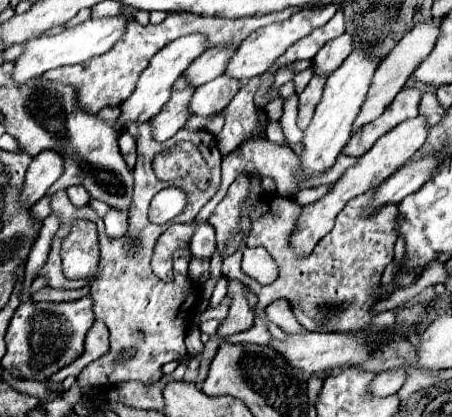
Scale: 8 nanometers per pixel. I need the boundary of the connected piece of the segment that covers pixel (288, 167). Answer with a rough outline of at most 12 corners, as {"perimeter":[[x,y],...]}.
{"perimeter":[[250,139],[222,157],[218,193],[196,217],[203,223],[230,183],[248,169],[276,181],[284,197],[298,193],[296,153],[288,147]]}

